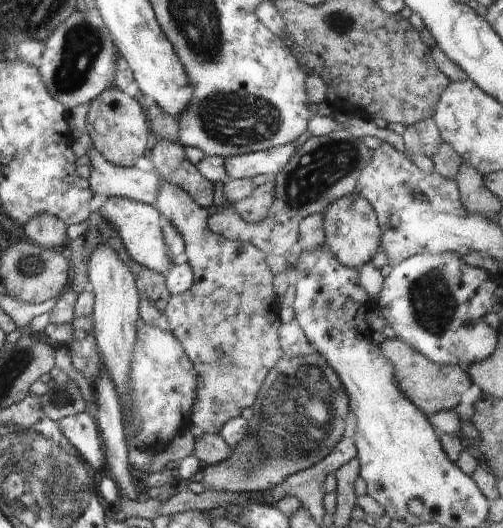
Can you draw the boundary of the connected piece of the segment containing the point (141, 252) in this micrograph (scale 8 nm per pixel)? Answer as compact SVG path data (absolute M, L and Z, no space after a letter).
M113 196L101 204L98 211L104 219L116 229L127 253L142 266L148 267L151 271L163 273L173 265L164 246L162 224L164 220L155 207L129 199Z

